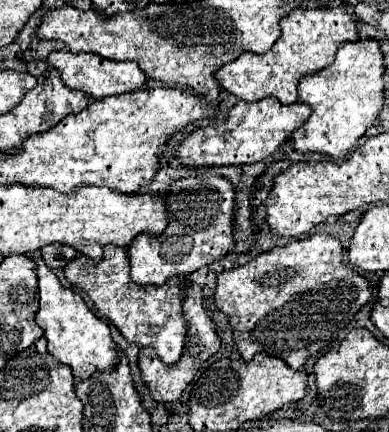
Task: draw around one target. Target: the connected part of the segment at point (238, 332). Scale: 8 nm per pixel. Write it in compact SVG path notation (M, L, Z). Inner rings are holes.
M312 233L308 239L298 239L284 247L260 253L246 265L238 265L218 275L214 301L216 307L228 317L234 343L244 361L252 359L256 353L268 353L280 357L294 371L298 371L308 357L326 353L348 327L354 327L354 315L372 299L372 285L344 261L342 253L342 245L334 237L326 233Z

